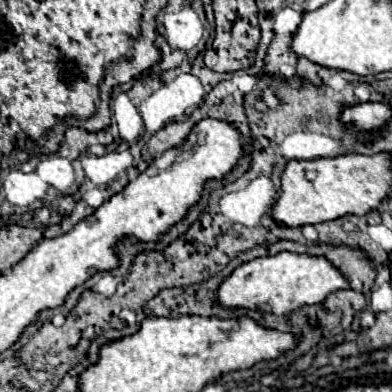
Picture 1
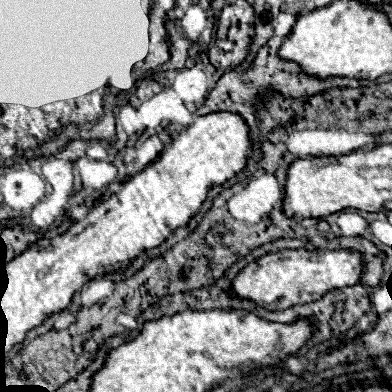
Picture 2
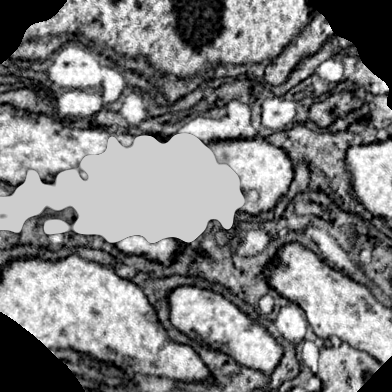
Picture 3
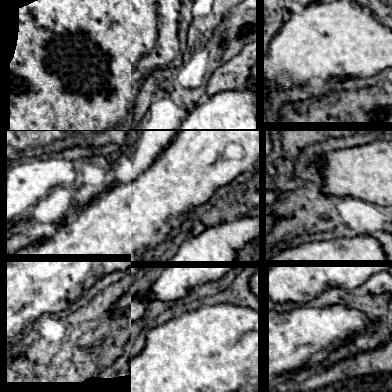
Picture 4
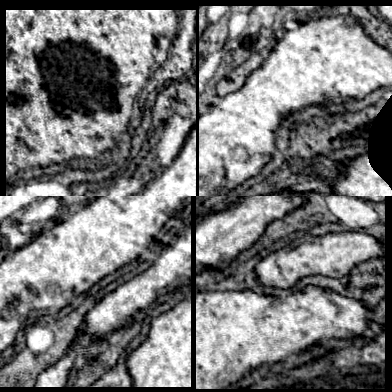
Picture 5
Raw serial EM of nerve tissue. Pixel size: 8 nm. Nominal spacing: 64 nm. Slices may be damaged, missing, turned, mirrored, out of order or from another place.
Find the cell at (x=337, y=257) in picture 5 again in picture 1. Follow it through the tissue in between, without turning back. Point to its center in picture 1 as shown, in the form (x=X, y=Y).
(x=278, y=285)

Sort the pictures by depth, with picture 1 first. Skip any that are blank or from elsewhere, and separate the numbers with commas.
1, 2, 3, 4, 5

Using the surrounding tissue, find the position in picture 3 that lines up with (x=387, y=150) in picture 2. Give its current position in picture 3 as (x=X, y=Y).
(x=364, y=297)

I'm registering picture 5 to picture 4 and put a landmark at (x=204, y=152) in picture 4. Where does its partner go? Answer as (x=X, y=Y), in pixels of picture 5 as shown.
(x=209, y=159)

